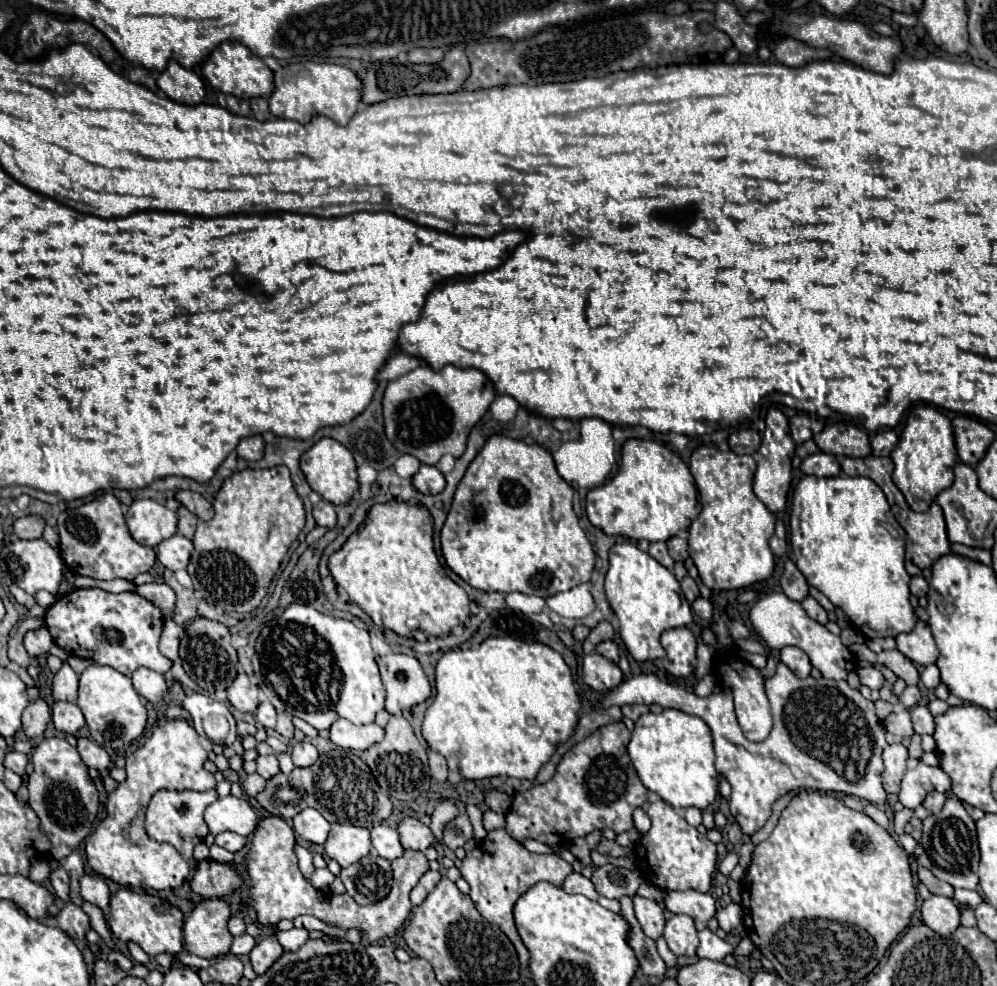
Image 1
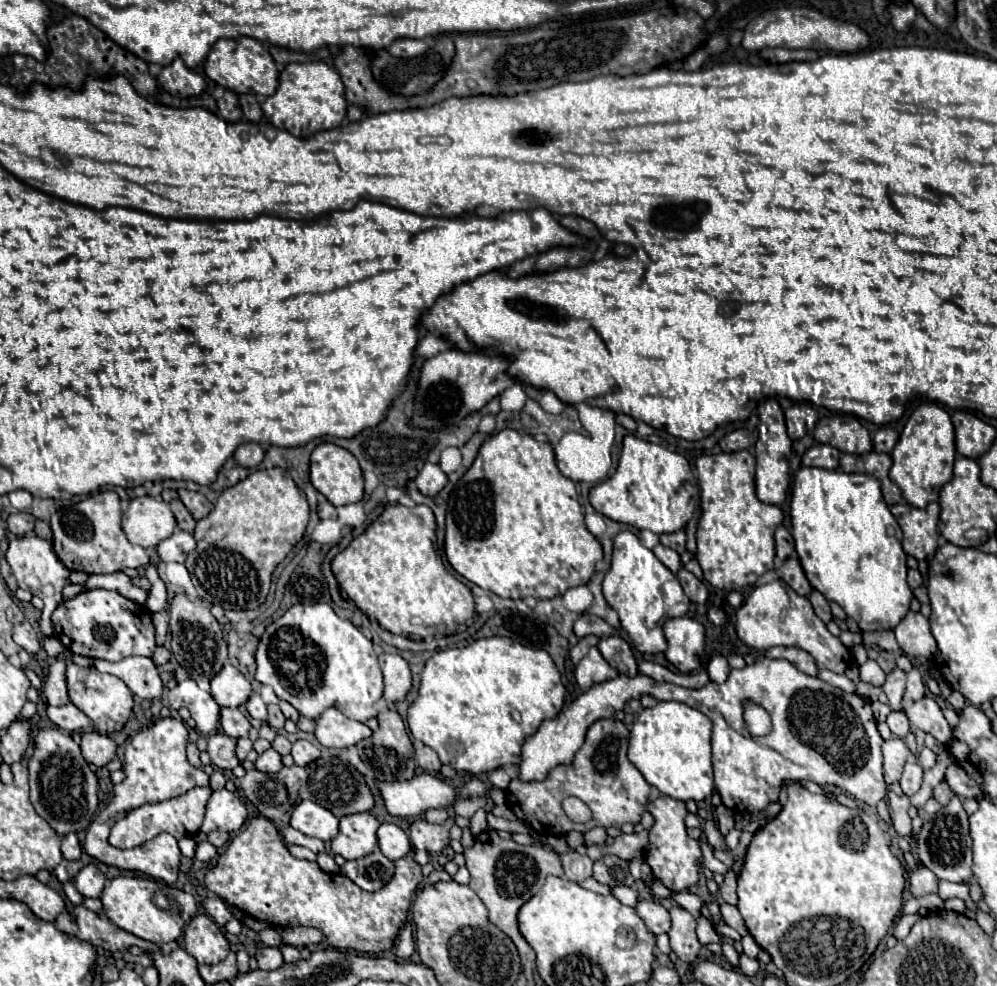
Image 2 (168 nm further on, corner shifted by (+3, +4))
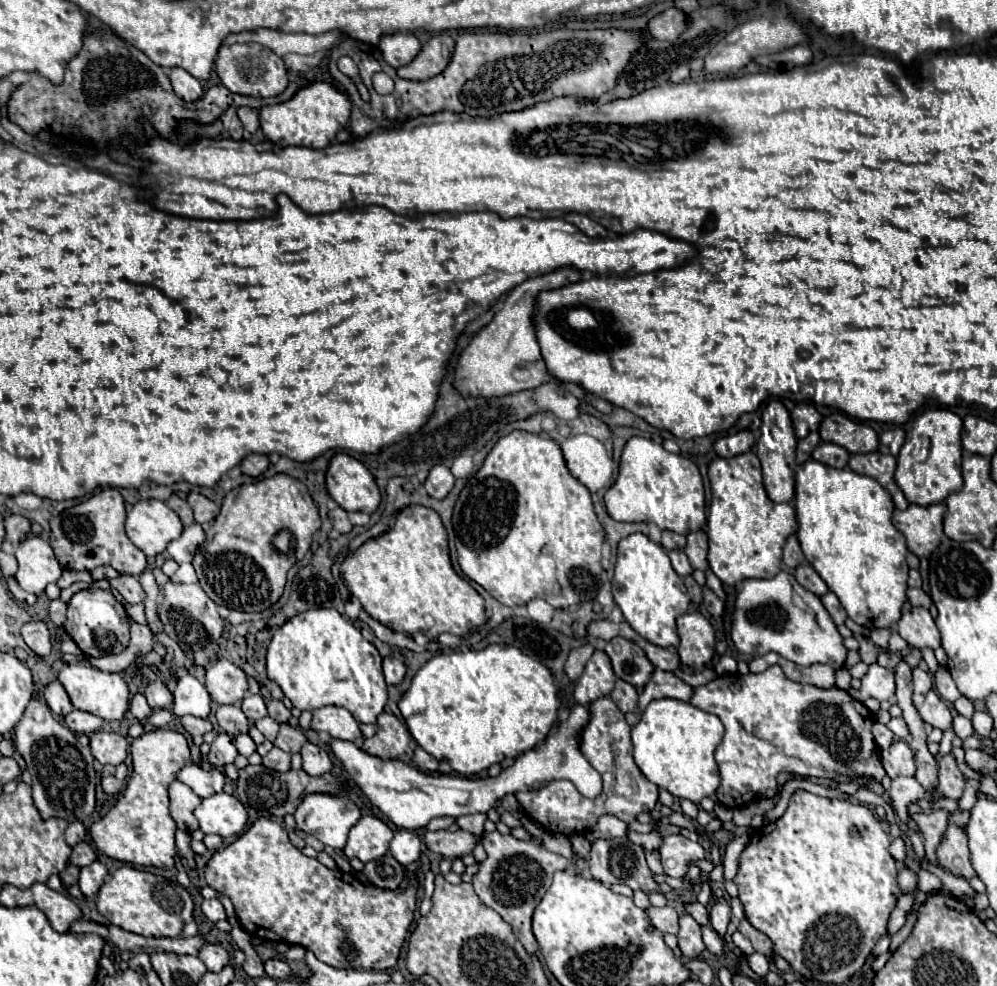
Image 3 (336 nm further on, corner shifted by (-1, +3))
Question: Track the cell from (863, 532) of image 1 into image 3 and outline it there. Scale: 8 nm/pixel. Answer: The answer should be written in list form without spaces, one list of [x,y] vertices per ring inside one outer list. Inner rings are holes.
[[[806,461],[796,473],[796,519],[802,553],[836,593],[848,617],[866,629],[890,629],[906,603],[908,545],[892,525],[894,503],[872,477]]]

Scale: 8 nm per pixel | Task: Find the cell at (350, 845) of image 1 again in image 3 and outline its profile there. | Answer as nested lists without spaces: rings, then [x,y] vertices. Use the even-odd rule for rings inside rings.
[[[362,815],[358,823],[350,829],[348,847],[344,847],[344,855],[358,857],[362,863],[382,857],[388,851],[388,843],[392,839],[392,829],[374,815]]]

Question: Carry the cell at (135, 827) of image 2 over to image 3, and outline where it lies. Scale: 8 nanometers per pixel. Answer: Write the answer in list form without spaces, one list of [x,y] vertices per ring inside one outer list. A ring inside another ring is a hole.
[[[174,781],[170,785],[170,815],[180,831],[192,833],[200,827],[194,817],[194,809],[200,805],[200,801],[202,799],[188,785],[180,781]]]

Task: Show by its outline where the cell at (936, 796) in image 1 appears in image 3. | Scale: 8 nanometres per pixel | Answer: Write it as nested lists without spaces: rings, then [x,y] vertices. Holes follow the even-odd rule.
[[[948,753],[940,759],[940,773],[938,773],[938,793],[942,797],[960,799],[962,785],[966,783],[966,777],[958,771],[954,755]]]

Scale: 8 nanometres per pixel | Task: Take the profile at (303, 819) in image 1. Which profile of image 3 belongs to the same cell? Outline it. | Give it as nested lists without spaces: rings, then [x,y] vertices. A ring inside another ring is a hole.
[[[308,795],[298,805],[296,827],[314,835],[324,845],[342,849],[352,825],[360,819],[360,809],[348,797],[330,797],[330,795]]]

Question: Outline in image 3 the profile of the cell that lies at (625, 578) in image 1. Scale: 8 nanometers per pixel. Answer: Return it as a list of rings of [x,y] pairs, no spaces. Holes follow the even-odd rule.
[[[632,533],[618,543],[618,561],[614,569],[612,595],[622,609],[630,627],[650,643],[658,647],[678,647],[676,617],[684,615],[690,605],[682,577],[672,569],[668,553],[658,543],[650,541],[642,533]]]

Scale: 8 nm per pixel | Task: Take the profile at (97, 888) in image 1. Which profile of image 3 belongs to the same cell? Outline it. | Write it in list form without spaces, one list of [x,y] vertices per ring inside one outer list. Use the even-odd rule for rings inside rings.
[[[94,861],[92,865],[84,867],[80,871],[80,881],[78,881],[82,895],[86,895],[86,897],[98,895],[100,887],[102,887],[102,883],[106,879],[106,875],[108,875],[108,871],[106,871],[106,867],[100,861]]]

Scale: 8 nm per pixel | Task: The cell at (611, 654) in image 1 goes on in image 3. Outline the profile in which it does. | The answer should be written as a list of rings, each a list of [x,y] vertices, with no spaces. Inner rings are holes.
[[[614,637],[612,641],[606,643],[604,651],[614,665],[616,677],[624,679],[634,687],[644,687],[648,683],[654,667],[636,643],[624,637]]]

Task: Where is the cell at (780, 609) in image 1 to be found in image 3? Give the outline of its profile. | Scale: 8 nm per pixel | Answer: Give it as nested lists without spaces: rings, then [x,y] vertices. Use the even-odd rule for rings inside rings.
[[[780,571],[776,577],[772,577],[772,579],[748,579],[748,581],[744,581],[744,587],[742,587],[742,591],[738,593],[738,597],[736,597],[736,609],[734,609],[734,617],[732,617],[732,627],[730,627],[730,637],[732,637],[732,641],[734,641],[734,645],[742,651],[742,653],[748,653],[748,655],[754,655],[754,657],[758,657],[758,655],[764,655],[764,653],[768,653],[768,651],[774,651],[774,653],[778,653],[778,655],[782,655],[784,659],[790,659],[790,661],[794,661],[794,663],[798,663],[798,665],[812,665],[812,663],[828,663],[830,667],[834,667],[834,669],[840,669],[842,665],[844,665],[844,661],[846,661],[846,647],[842,645],[842,637],[840,637],[840,633],[836,631],[836,625],[834,625],[834,621],[832,621],[832,617],[828,615],[828,611],[824,609],[824,605],[820,603],[820,599],[816,597],[816,595],[812,595],[812,593],[808,593],[806,589],[802,589],[798,583],[794,583],[794,591],[792,591],[792,585],[790,585],[790,581],[788,581],[788,575],[784,573],[784,571]],[[794,591],[802,597],[802,601],[814,611],[814,615],[808,615],[808,613],[802,613],[798,607],[794,607],[792,605],[792,595],[794,595]]]

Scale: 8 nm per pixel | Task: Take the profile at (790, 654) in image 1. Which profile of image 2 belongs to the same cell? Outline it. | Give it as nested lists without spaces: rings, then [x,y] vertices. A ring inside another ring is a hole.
[[[776,646],[776,648],[766,650],[764,656],[768,656],[768,658],[784,658],[784,660],[788,660],[790,664],[794,664],[798,670],[802,670],[804,674],[810,674],[810,676],[816,676],[816,674],[818,674],[818,664],[816,664],[816,660],[812,660],[812,656],[810,656],[808,652],[804,652],[804,650]]]

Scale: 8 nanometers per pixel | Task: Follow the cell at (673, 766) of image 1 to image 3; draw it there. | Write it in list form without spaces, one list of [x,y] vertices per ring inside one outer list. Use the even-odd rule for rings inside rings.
[[[658,699],[646,707],[638,725],[632,727],[634,761],[648,781],[670,791],[674,797],[700,803],[704,797],[712,797],[720,785],[714,749],[722,735],[724,725],[716,715],[684,701]]]

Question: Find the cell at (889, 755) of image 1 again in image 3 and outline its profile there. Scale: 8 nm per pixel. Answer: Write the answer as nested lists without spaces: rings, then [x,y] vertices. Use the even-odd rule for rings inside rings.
[[[896,739],[888,749],[880,751],[880,761],[890,779],[896,779],[900,775],[914,775],[916,771],[912,749],[900,739]]]

